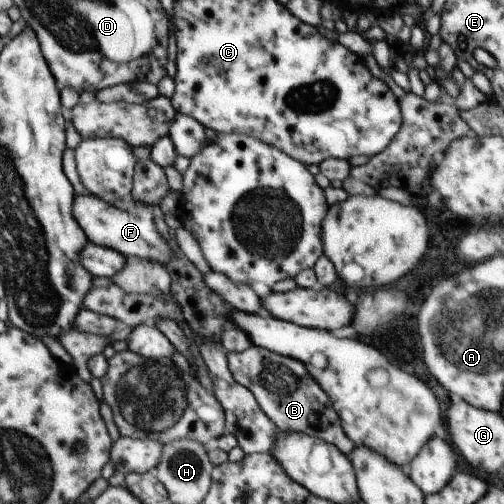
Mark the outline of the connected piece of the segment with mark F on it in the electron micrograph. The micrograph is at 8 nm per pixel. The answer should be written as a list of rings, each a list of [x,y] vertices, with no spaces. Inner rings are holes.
[[[85,193],[76,196],[72,214],[81,230],[88,236],[89,243],[112,248],[127,257],[157,261],[163,266],[176,257],[169,242],[155,230],[151,211],[145,205],[133,203],[130,208],[120,208]]]

